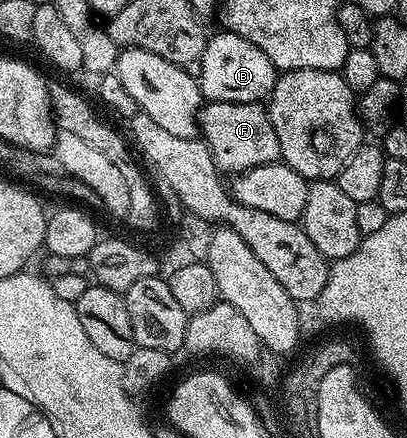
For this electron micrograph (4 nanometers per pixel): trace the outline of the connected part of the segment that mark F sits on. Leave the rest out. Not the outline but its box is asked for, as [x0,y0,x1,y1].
[199,102,281,175]

